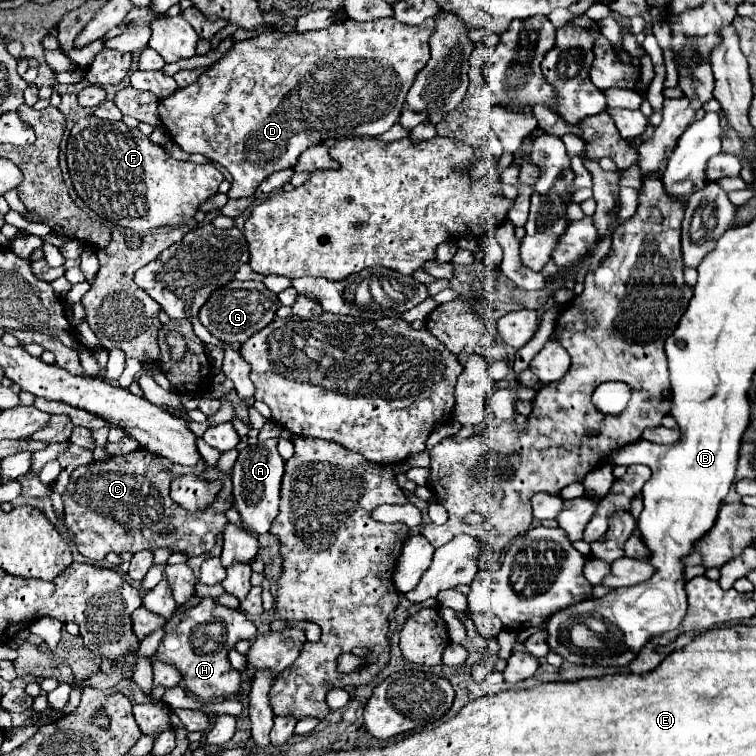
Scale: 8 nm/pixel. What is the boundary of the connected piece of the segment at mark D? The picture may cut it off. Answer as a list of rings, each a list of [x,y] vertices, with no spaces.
[[[378,18],[374,24],[362,24],[356,20],[346,20],[344,24],[332,24],[326,30],[314,30],[304,34],[284,34],[284,32],[266,32],[256,38],[234,42],[234,46],[210,68],[206,70],[194,84],[186,88],[178,88],[172,96],[160,100],[158,104],[158,116],[164,126],[164,130],[170,134],[170,138],[184,150],[184,152],[198,152],[204,154],[208,160],[218,162],[224,166],[232,176],[232,186],[228,190],[228,198],[254,198],[260,182],[268,178],[272,172],[294,168],[298,162],[298,156],[314,142],[336,142],[344,138],[358,138],[358,136],[370,136],[376,138],[392,128],[394,122],[398,122],[406,94],[416,78],[416,74],[426,66],[430,60],[430,46],[428,40],[434,32],[434,18],[426,18],[426,22],[418,26],[404,26],[400,22],[394,22],[394,18]]]

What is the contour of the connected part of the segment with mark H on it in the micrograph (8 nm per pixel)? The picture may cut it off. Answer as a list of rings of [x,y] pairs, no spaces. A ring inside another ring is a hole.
[[[204,598],[200,600],[200,604],[196,604],[184,614],[180,624],[174,626],[174,630],[170,630],[162,638],[152,660],[160,660],[174,666],[182,674],[180,686],[188,694],[204,702],[214,702],[218,698],[232,700],[240,694],[242,676],[230,666],[228,652],[236,646],[238,640],[250,640],[252,636],[256,636],[256,626],[252,620],[246,618],[242,610],[232,610],[216,604],[212,598]]]

